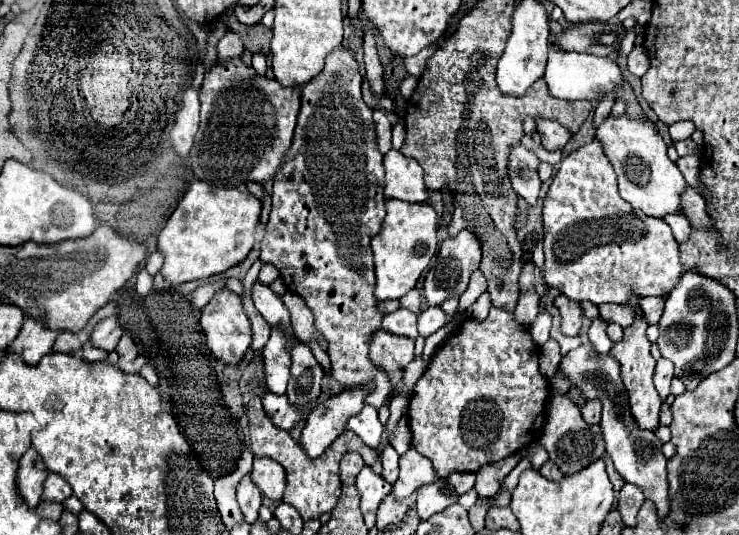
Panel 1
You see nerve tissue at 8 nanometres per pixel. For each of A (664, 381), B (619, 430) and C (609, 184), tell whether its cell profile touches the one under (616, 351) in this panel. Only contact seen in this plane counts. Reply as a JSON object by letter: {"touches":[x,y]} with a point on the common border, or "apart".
{"A":{"touches":[653,383]},"B":{"touches":[627,394]},"C":{"touches":[630,295]}}

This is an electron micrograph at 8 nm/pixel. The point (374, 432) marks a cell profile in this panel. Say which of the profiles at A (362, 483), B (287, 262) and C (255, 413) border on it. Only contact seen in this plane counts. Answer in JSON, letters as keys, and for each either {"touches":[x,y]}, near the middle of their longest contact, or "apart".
{"A":"apart","B":{"touches":[371,405]},"C":{"touches":[360,438]}}

